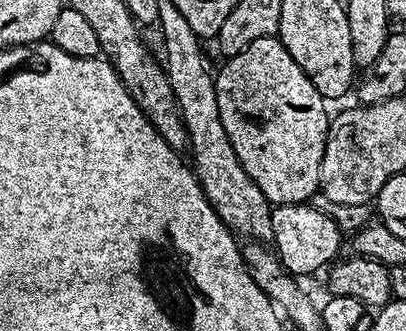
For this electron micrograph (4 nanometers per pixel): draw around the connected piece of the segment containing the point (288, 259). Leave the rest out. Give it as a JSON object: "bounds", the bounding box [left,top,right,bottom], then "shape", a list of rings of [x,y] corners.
{"bounds":[271,204,343,276],"shape":[[[285,204],[272,209],[273,236],[271,242],[281,264],[290,274],[304,276],[315,274],[319,269],[330,267],[340,257],[339,241],[343,234],[339,226],[323,210],[318,210],[315,204]]]}

